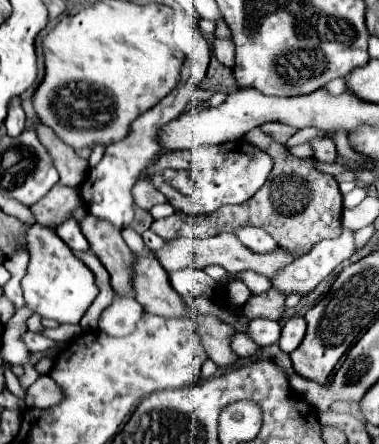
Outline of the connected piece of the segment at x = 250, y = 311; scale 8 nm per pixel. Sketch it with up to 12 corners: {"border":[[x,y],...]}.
{"border":[[276,289],[254,295],[244,305],[252,319],[278,321],[284,313],[284,295]]}

